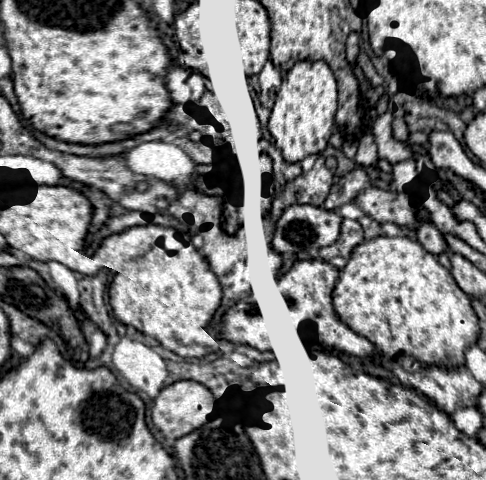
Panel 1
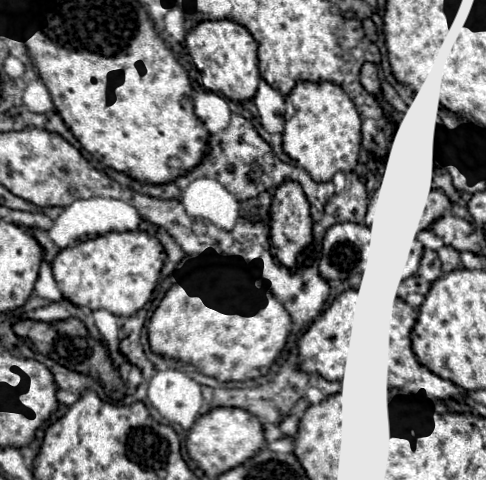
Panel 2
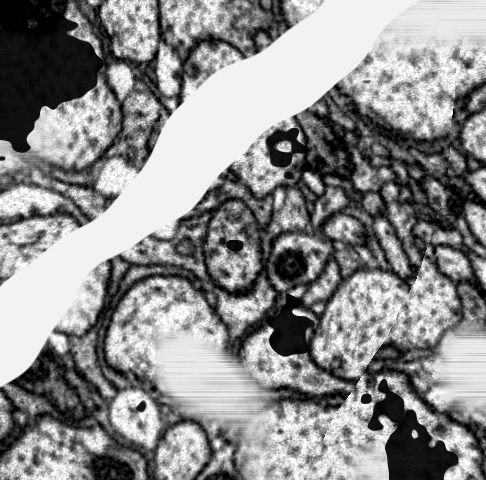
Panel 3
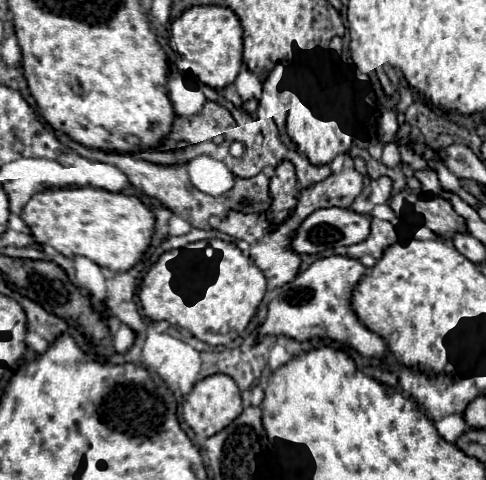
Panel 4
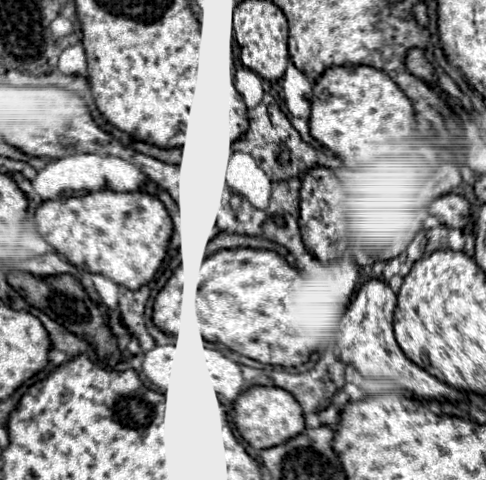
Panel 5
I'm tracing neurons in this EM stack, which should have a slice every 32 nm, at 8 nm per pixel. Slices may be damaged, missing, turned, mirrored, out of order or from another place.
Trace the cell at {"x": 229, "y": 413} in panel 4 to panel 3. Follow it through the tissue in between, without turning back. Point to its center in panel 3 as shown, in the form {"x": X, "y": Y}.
{"x": 184, "y": 453}

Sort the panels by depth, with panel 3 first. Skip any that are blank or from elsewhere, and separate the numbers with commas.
3, 5, 2, 1, 4

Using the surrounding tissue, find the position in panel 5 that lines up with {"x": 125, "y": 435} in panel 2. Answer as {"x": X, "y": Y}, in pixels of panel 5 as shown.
{"x": 111, "y": 398}

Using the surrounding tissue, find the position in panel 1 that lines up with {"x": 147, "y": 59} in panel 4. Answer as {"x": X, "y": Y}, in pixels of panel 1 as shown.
{"x": 146, "y": 55}

